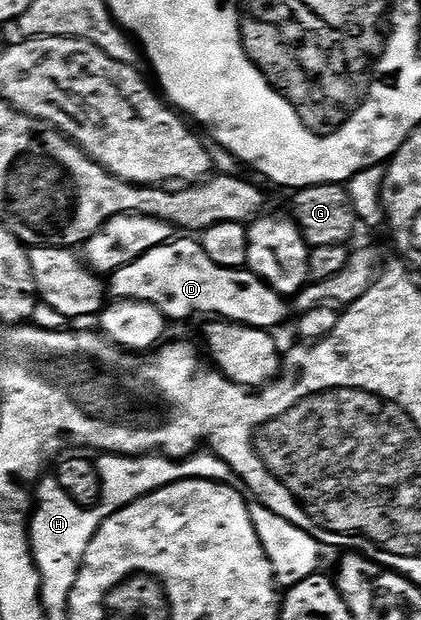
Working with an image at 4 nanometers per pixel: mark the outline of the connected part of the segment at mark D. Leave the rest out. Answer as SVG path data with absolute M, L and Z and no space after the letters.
M192 237L173 238L170 243L158 245L158 249L150 249L150 253L142 253L138 261L130 261L130 265L122 265L122 269L113 271L110 295L113 300L146 301L157 307L169 321L208 315L204 317L226 319L247 327L276 329L279 323L287 321L288 307L290 311L289 300L266 285L262 277L244 267L223 268L210 261L202 243Z

